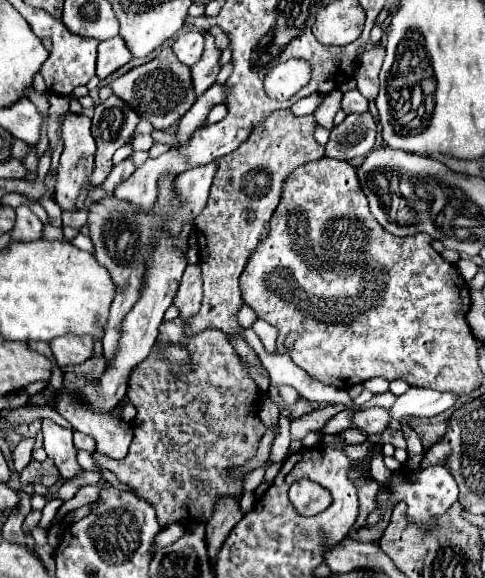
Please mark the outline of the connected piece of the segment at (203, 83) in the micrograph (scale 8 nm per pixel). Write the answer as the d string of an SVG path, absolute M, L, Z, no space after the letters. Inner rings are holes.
M204 33L206 39L206 49L202 59L192 67L192 83L194 83L194 91L196 95L202 95L208 87L212 87L216 83L216 77L220 73L220 55L222 51L216 47L216 39L210 33Z

